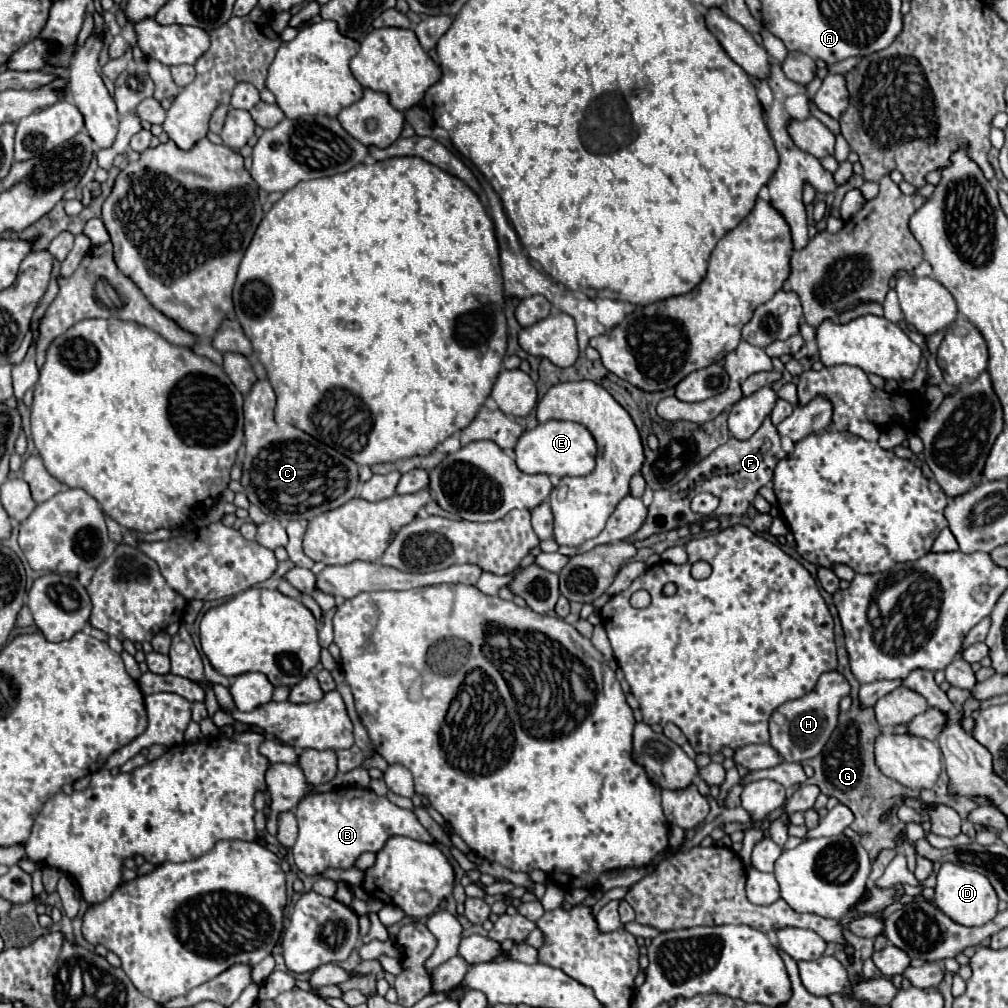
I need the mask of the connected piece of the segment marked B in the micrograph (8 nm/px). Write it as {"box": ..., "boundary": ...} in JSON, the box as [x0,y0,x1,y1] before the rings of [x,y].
{"box":[292,785,436,875],"boundary":[[[348,785],[328,793],[304,797],[296,807],[296,819],[300,833],[296,845],[292,847],[292,855],[296,867],[306,875],[322,875],[326,869],[352,869],[362,853],[378,853],[378,849],[382,849],[382,845],[396,835],[436,843],[412,811],[400,809],[386,797],[380,797],[364,787]]]}

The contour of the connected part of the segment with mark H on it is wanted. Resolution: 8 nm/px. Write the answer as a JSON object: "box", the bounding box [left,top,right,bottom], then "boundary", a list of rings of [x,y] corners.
{"box":[770,671,850,763],"boundary":[[[830,671],[818,679],[818,685],[808,695],[780,705],[770,717],[770,745],[780,753],[784,761],[800,763],[804,759],[816,757],[826,741],[830,739],[838,723],[838,703],[844,695],[850,693],[848,681],[838,673]]]}

